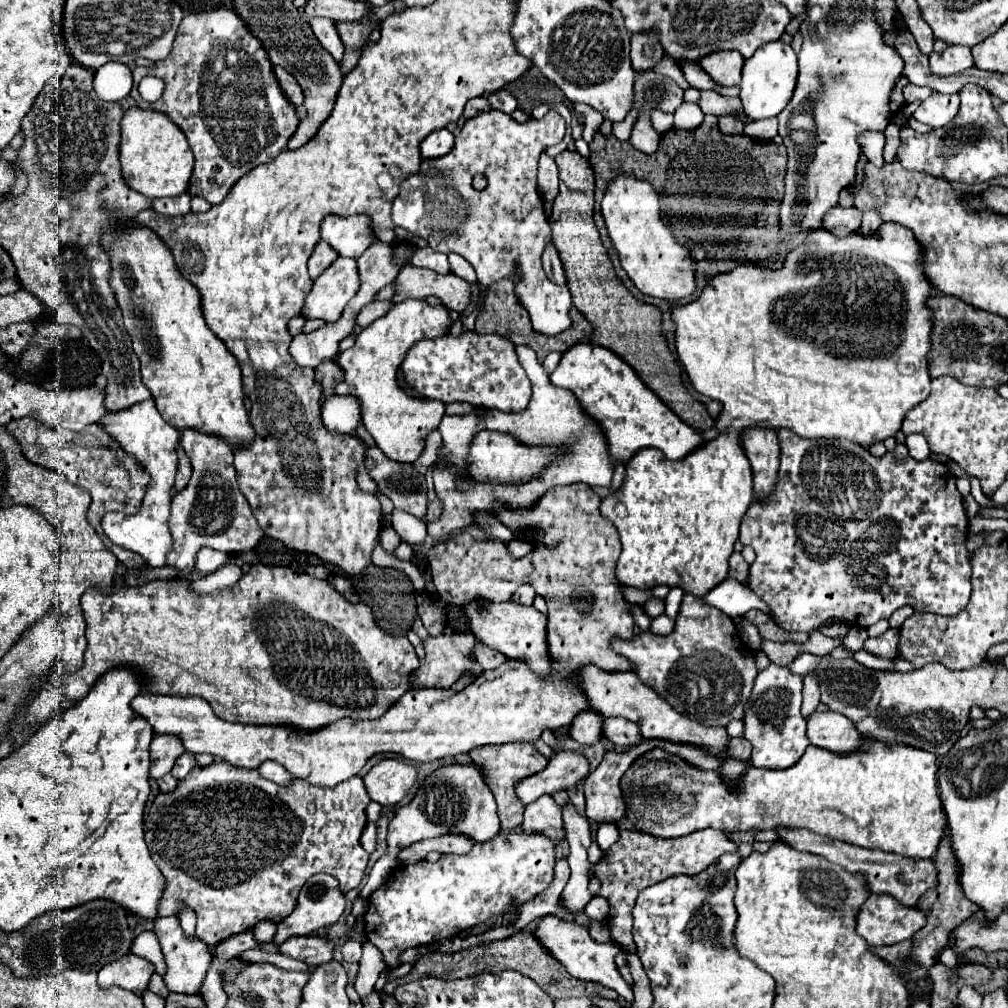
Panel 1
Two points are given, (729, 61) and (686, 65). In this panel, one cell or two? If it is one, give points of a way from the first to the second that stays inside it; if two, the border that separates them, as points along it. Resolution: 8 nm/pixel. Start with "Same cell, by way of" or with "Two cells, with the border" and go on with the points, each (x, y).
Two cells, with the border (698, 61), (699, 66), (703, 68), (703, 70), (711, 77), (711, 80), (713, 80), (713, 82), (716, 82), (720, 87)

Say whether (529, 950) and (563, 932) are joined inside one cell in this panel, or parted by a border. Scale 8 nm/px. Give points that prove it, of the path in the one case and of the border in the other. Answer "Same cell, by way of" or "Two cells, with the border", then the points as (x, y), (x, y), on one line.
Two cells, with the border (532, 932), (535, 935), (535, 940), (543, 948), (546, 948), (547, 952), (555, 960), (559, 961), (559, 964), (562, 964)

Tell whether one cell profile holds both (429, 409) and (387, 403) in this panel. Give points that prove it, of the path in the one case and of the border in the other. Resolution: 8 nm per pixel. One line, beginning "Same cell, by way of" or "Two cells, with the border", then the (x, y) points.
Same cell, by way of (408, 403)

